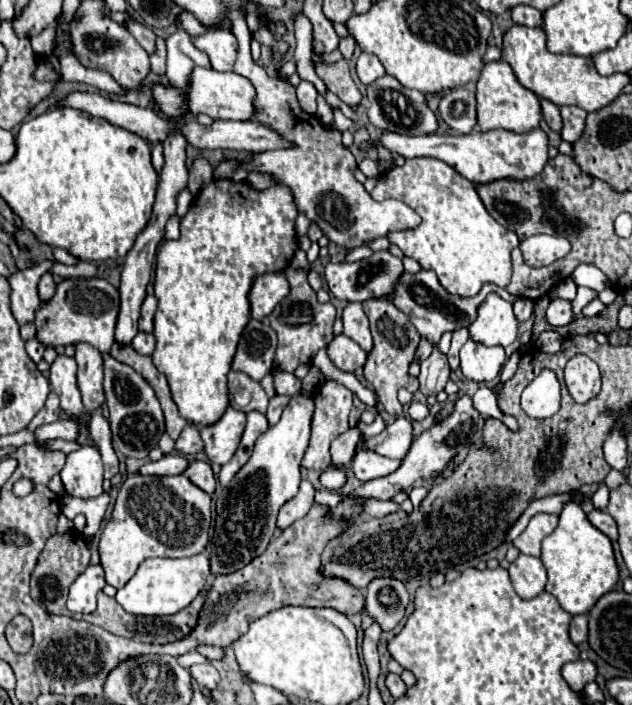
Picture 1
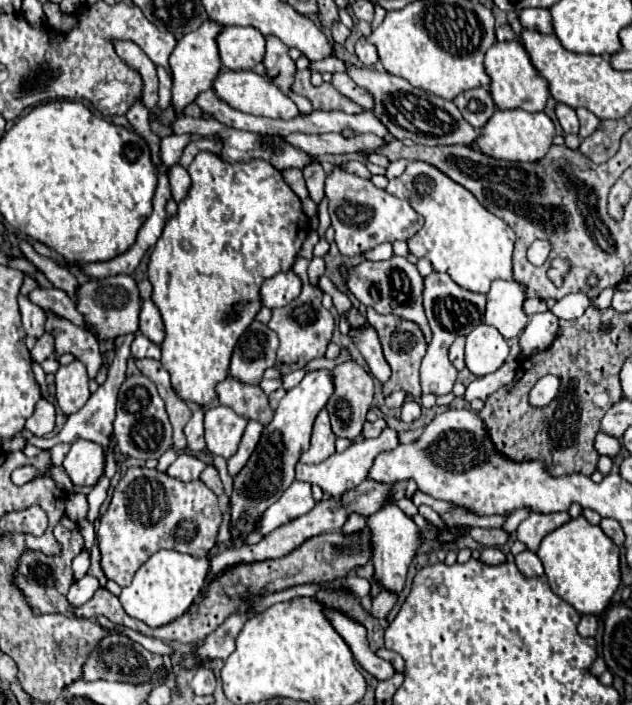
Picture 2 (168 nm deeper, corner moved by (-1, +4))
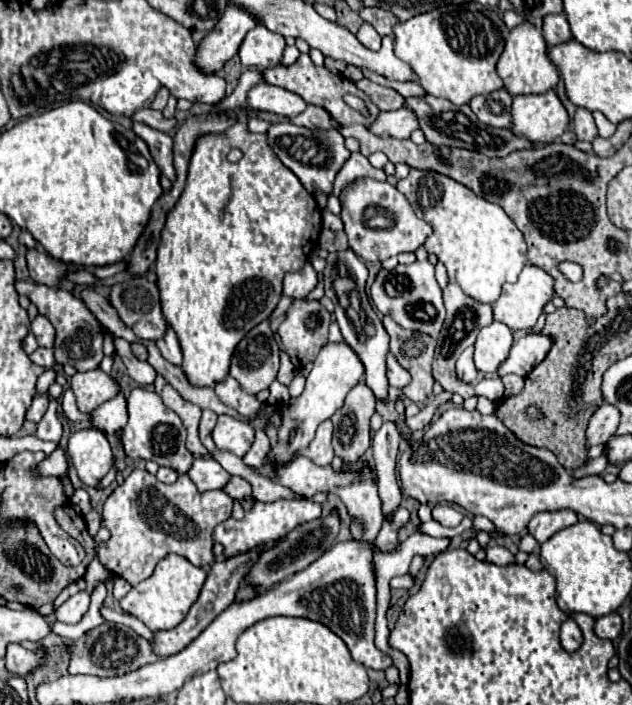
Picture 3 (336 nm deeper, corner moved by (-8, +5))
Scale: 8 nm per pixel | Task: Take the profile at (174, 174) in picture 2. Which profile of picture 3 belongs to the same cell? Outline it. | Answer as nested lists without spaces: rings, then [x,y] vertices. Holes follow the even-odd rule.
[[[134,123],[132,129],[136,131],[136,135],[140,135],[140,139],[144,139],[148,143],[148,149],[152,151],[152,159],[156,159],[156,165],[160,167],[160,171],[170,181],[174,181],[176,171],[172,165],[172,137],[168,133],[160,133],[144,123]]]

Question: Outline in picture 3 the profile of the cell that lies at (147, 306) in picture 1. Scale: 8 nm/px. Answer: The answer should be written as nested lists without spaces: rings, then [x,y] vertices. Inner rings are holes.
[[[168,329],[168,333],[162,339],[158,339],[156,345],[166,361],[170,361],[172,365],[178,365],[178,367],[182,365],[182,349],[180,349],[180,343],[172,329]]]

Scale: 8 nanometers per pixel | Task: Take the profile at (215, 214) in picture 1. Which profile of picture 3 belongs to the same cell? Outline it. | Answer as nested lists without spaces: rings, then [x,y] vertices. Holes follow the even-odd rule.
[[[236,123],[232,125],[228,131],[224,133],[208,133],[196,139],[190,163],[188,163],[188,179],[186,179],[186,187],[178,199],[178,203],[172,207],[172,211],[168,211],[166,215],[166,225],[162,229],[162,243],[158,247],[158,259],[156,259],[156,275],[158,275],[158,289],[160,289],[160,303],[162,303],[162,311],[164,317],[168,321],[168,325],[174,329],[174,333],[178,335],[182,353],[184,353],[184,363],[182,369],[188,377],[188,381],[196,387],[214,387],[214,383],[224,381],[228,375],[228,367],[230,367],[230,357],[238,345],[238,341],[252,329],[256,327],[260,321],[268,319],[272,315],[272,311],[276,309],[280,297],[282,297],[282,279],[288,271],[298,271],[306,261],[308,261],[308,253],[314,249],[318,235],[320,235],[320,227],[322,227],[322,215],[320,215],[320,207],[316,205],[314,195],[310,195],[302,183],[298,181],[298,177],[284,167],[284,163],[280,163],[280,159],[276,159],[272,147],[268,147],[266,141],[266,133],[252,133],[248,131],[248,123]],[[238,147],[244,155],[238,163],[230,163],[228,151]]]

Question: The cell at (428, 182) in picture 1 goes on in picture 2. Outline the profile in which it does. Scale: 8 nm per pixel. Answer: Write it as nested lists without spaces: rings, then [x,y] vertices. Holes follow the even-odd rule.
[[[415,160],[405,172],[389,180],[387,192],[405,198],[415,212],[425,218],[423,228],[407,240],[409,252],[417,258],[427,258],[435,272],[447,272],[455,284],[465,290],[487,294],[493,280],[513,279],[513,244],[515,232],[495,214],[487,212],[479,200],[455,180],[449,180],[439,168]]]

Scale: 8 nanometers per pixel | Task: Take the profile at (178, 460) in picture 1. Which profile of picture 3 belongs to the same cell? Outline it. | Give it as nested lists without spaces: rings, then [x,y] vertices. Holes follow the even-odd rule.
[[[212,457],[194,459],[194,465],[188,471],[188,475],[196,483],[200,493],[212,491],[212,489],[224,489],[224,483],[228,483],[230,479],[230,473],[224,471],[222,465]]]

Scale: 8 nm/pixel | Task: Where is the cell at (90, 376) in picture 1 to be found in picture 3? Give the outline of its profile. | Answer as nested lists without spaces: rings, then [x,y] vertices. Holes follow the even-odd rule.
[[[16,281],[18,295],[26,295],[36,307],[38,313],[44,315],[56,329],[56,343],[54,343],[54,357],[56,363],[66,365],[70,363],[76,371],[90,371],[96,369],[104,357],[102,353],[102,327],[94,313],[84,305],[82,299],[74,297],[64,289],[52,289],[38,283]]]

